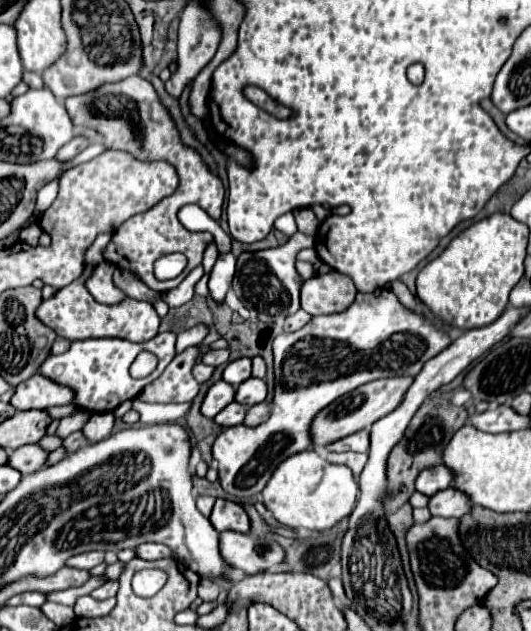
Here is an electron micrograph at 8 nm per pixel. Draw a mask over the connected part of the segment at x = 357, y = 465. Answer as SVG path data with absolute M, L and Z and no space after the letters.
M328 453L326 457L330 463L338 463L338 465L346 465L354 471L354 475L360 475L368 455L366 453Z

